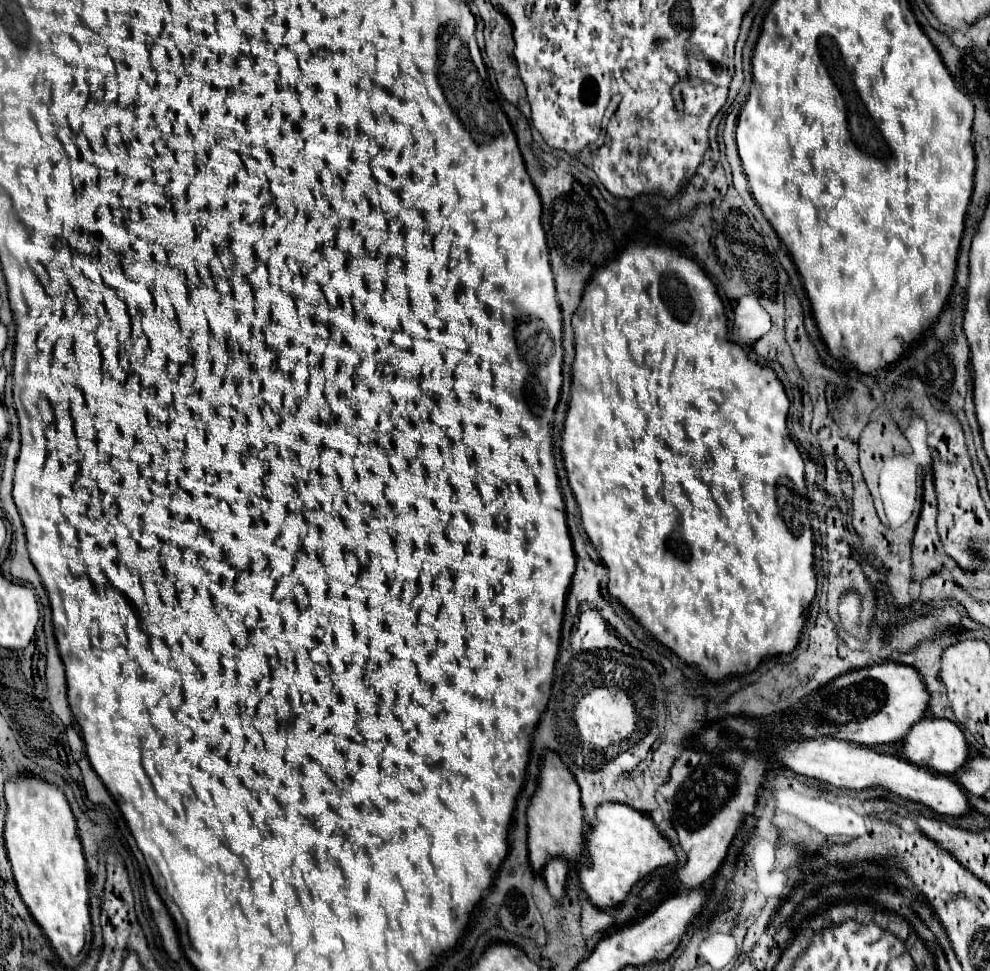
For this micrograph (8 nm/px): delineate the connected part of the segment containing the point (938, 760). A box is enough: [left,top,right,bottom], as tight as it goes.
[903,718,969,776]

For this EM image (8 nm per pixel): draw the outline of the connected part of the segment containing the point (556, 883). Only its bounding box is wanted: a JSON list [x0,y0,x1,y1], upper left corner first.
[543,858,569,900]

